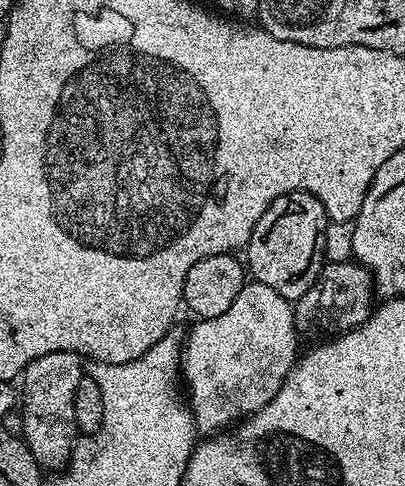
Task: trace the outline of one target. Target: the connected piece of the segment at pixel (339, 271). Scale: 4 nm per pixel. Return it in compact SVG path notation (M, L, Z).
M352 259L324 264L313 287L309 287L309 291L305 291L305 295L301 295L301 299L294 302L295 332L303 339L330 339L357 328L373 312L371 293L373 297L371 272L358 261Z

